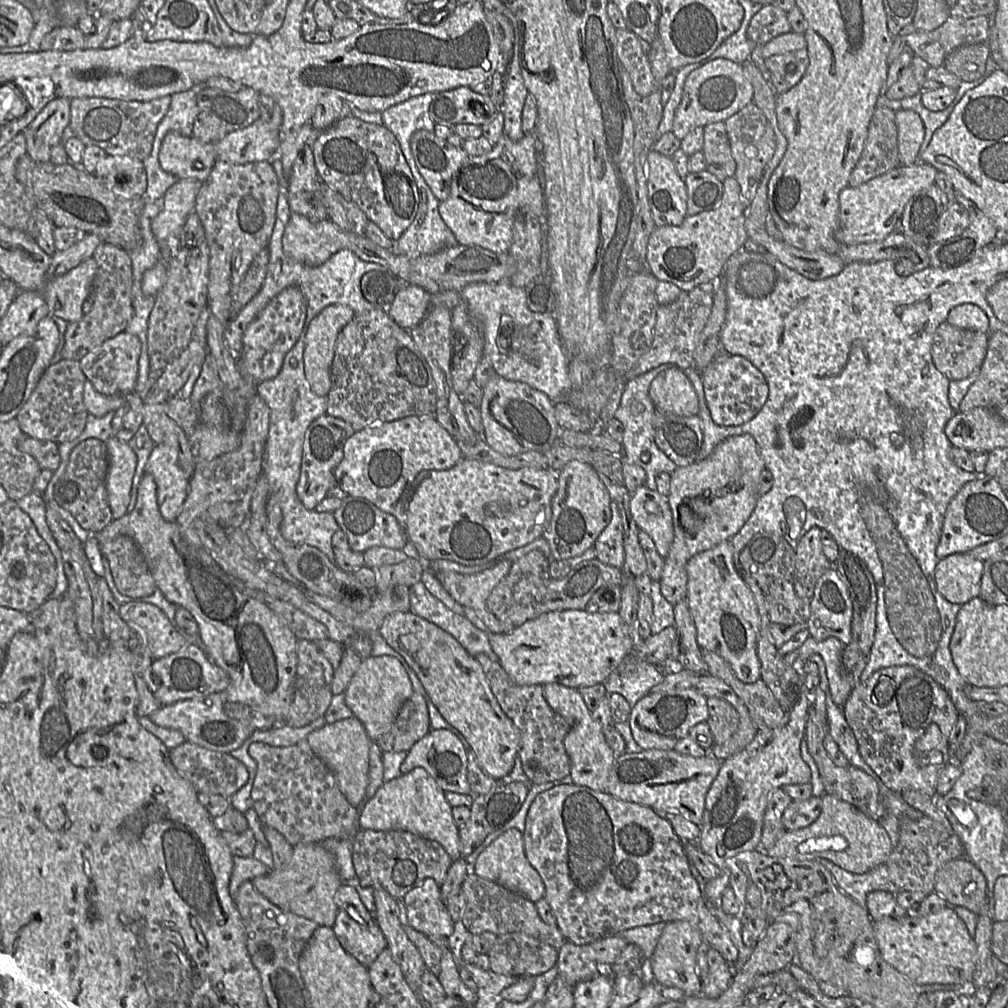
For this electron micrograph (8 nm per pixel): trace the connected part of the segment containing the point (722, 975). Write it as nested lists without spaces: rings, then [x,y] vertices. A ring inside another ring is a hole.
[[[710,946],[706,947],[706,958],[708,984],[702,991],[702,995],[709,999],[715,999],[728,988],[734,975],[734,968],[719,952]]]

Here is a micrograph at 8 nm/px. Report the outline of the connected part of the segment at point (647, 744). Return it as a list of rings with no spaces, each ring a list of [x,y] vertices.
[[[687,688],[649,693],[632,707],[628,723],[634,741],[641,749],[670,750],[681,738],[688,735],[693,726],[706,721],[708,716],[707,697],[695,688]]]

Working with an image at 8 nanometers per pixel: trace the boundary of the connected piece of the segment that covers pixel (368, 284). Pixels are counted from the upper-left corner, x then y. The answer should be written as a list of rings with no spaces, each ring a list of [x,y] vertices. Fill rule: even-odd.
[[[370,272],[361,280],[363,297],[376,307],[390,304],[397,290],[405,284],[388,272]]]

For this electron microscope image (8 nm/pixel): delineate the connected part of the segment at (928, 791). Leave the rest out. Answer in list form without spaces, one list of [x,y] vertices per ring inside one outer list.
[[[908,665],[881,668],[867,680],[855,685],[843,706],[843,713],[857,741],[861,757],[888,789],[899,793],[915,789],[929,797],[936,793],[937,778],[944,765],[921,765],[915,757],[914,746],[931,723],[937,724],[948,738],[958,720],[959,712],[947,691],[932,677]]]

